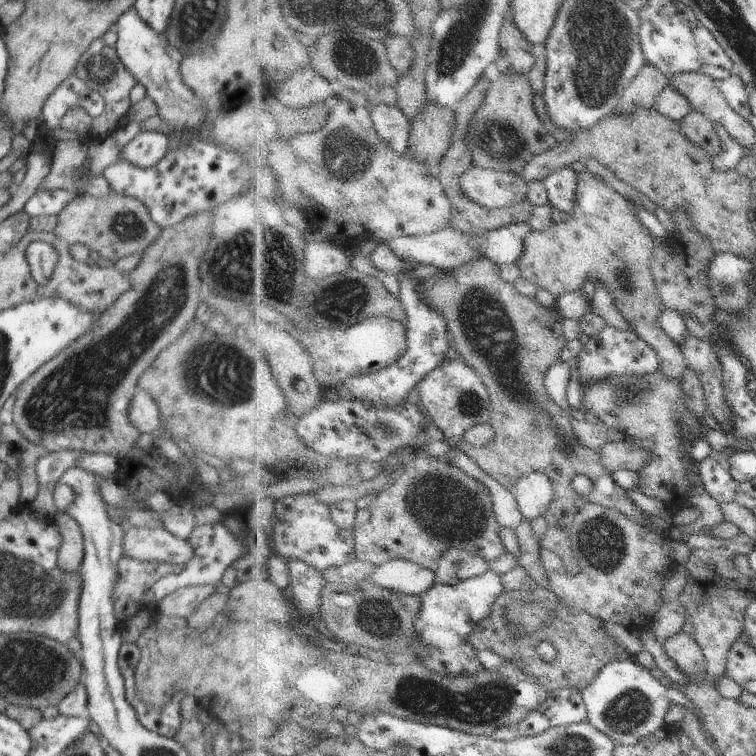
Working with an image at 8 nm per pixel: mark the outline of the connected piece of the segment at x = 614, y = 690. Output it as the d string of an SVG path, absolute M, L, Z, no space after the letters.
M620 659L614 660L612 664L608 664L604 668L602 674L586 690L583 690L588 706L590 722L594 726L598 726L606 734L610 734L618 744L622 743L626 746L636 746L647 737L667 729L669 725L666 723L666 716L672 710L672 706L681 704L685 708L687 707L697 719L700 715L686 692L680 692L666 684L662 684L650 671L650 669L640 665L639 662L633 662L631 660L621 661Z

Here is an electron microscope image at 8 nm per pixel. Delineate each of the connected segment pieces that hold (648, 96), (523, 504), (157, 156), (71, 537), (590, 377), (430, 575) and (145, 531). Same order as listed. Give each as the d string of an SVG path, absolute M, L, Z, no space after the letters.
M647 63L624 93L620 106L615 110L622 116L638 112L640 108L654 108L660 93L670 84L671 79L654 64Z
M534 473L520 481L514 490L520 508L528 520L543 516L555 500L555 486L552 478L544 473Z
M157 130L141 132L121 148L118 160L126 160L136 168L150 168L166 156L168 146L167 134Z
M58 511L52 521L63 538L57 558L58 568L64 572L77 572L84 556L82 530L68 513Z
M608 325L600 336L593 338L593 342L581 352L579 360L579 379L584 386L584 393L588 388L596 386L602 379L615 376L644 376L654 374L662 369L660 353L647 340L644 340L637 331L618 330Z
M392 560L379 565L369 580L393 592L423 596L437 583L438 574L414 561Z
M126 527L126 530L123 536L123 550L128 556L176 565L185 565L193 557L192 545L163 527Z

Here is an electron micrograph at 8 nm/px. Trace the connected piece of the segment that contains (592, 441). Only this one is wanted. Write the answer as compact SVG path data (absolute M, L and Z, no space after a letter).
M589 421L576 422L576 434L584 442L586 448L604 450L608 444L627 441L626 433L620 428L610 428L604 422L592 423Z

